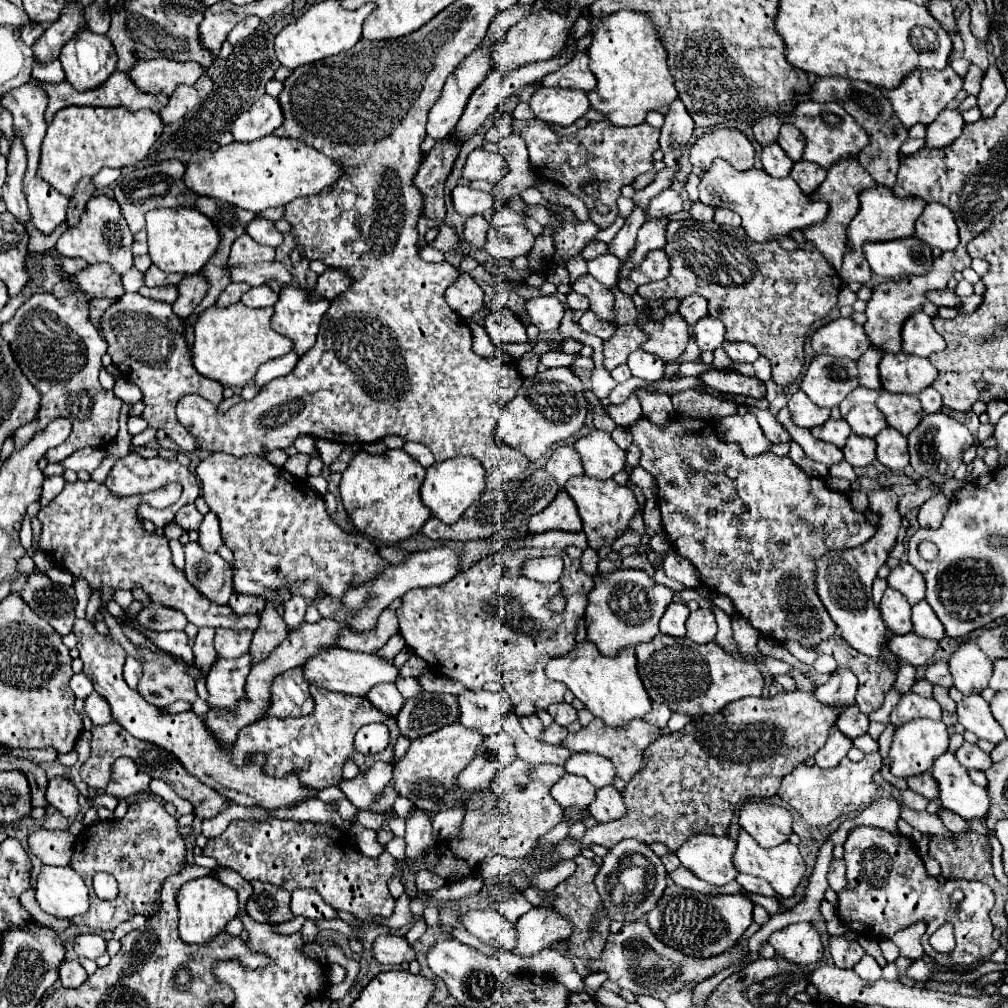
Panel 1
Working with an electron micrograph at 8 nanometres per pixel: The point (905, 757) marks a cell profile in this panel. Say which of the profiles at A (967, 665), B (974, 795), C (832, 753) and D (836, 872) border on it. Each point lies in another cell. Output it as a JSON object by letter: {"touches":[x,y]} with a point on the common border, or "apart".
{"A":"apart","B":{"touches":[936,758]},"C":"apart","D":"apart"}

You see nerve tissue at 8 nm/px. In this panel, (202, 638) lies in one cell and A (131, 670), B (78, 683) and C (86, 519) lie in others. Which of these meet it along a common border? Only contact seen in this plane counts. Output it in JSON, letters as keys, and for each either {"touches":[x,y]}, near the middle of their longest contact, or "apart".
{"A":"apart","B":"apart","C":{"touches":[206,626]}}

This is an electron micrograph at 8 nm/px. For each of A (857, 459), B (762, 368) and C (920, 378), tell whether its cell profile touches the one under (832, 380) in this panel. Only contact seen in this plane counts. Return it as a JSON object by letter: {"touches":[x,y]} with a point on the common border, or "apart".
{"A":"apart","B":"apart","C":"apart"}

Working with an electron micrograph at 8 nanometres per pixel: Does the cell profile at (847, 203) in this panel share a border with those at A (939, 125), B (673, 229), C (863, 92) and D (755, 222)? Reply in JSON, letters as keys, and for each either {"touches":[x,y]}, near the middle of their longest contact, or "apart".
{"A":"apart","B":{"touches":[826,259]},"C":{"touches":[866,170]},"D":{"touches":[826,214]}}

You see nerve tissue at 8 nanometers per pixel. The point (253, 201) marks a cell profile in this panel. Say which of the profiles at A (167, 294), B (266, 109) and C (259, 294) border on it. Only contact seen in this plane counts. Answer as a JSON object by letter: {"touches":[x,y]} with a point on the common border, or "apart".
{"A":"apart","B":{"touches":[254,140]},"C":"apart"}

